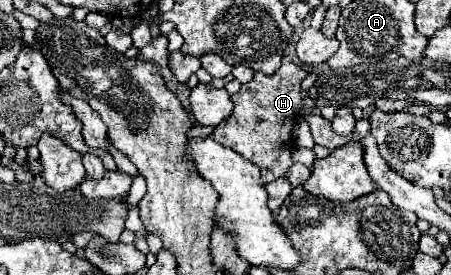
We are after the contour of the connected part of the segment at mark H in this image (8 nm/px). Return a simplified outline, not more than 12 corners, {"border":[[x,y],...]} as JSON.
{"border":[[282,57],[232,95],[214,139],[270,183],[306,117],[302,65]]}

